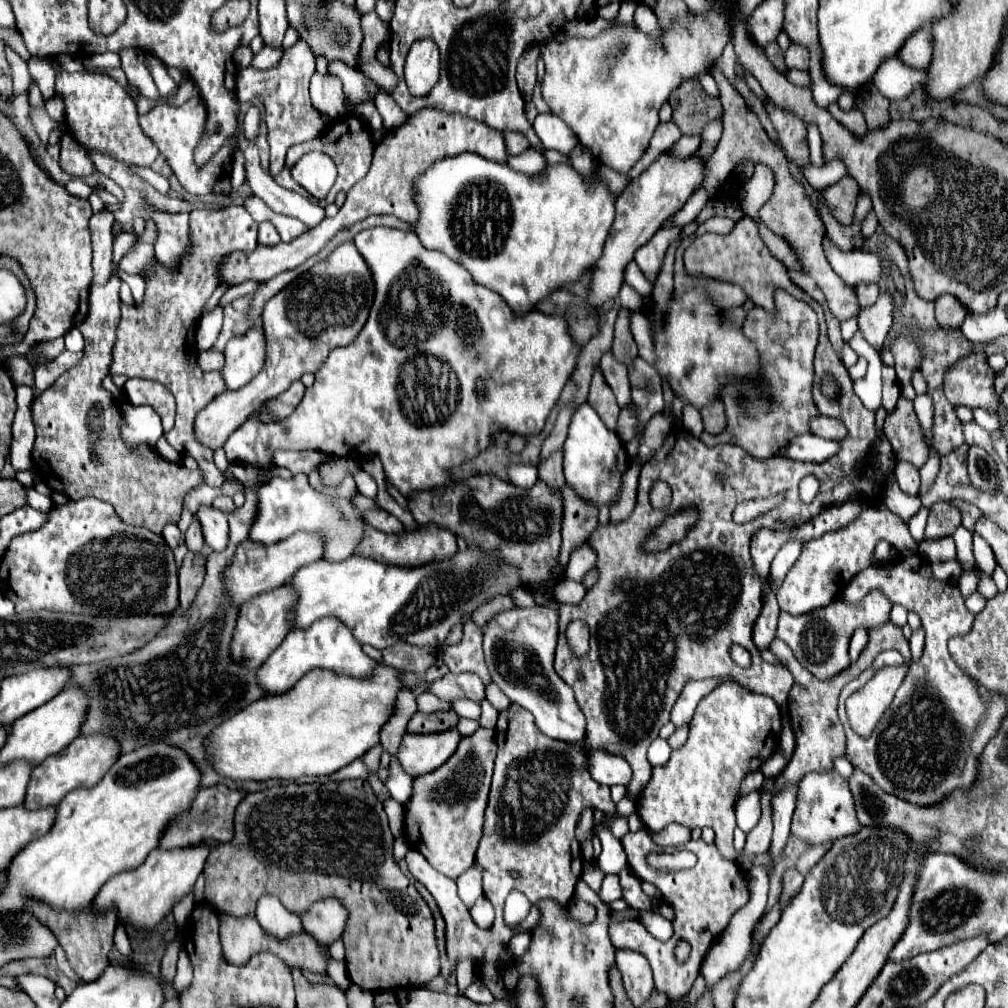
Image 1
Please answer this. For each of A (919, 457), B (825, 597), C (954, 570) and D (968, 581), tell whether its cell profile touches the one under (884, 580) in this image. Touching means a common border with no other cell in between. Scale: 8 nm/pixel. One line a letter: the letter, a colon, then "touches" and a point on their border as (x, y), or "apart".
A: apart
B: touches (853, 577)
C: touches (938, 578)
D: touches (960, 590)

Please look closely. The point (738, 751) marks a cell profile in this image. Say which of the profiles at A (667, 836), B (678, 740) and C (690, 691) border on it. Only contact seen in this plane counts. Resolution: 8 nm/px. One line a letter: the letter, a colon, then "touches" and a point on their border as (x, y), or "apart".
A: touches (668, 824)
B: touches (686, 739)
C: touches (707, 695)

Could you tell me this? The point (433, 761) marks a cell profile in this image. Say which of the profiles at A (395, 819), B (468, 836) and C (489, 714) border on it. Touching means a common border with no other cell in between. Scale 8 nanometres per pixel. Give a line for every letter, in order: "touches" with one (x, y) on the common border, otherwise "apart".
A: apart
B: touches (441, 765)
C: apart

